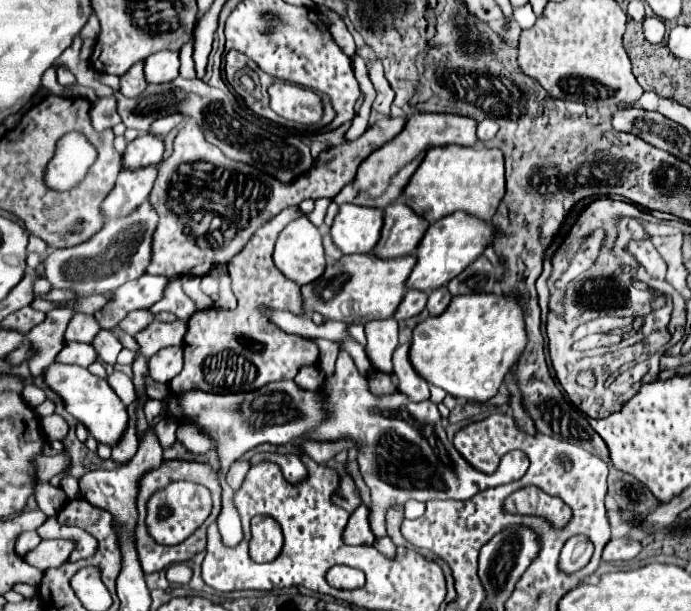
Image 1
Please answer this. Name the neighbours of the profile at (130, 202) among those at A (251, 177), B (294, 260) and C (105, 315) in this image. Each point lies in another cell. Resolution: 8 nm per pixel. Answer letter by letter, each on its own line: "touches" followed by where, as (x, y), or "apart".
A: touches (154, 182)
B: apart
C: apart

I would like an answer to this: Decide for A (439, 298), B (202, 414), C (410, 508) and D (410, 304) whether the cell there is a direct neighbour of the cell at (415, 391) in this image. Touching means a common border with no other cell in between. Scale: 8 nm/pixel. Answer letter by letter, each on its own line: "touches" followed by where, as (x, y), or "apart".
A: apart
B: touches (409, 397)
C: apart
D: apart

